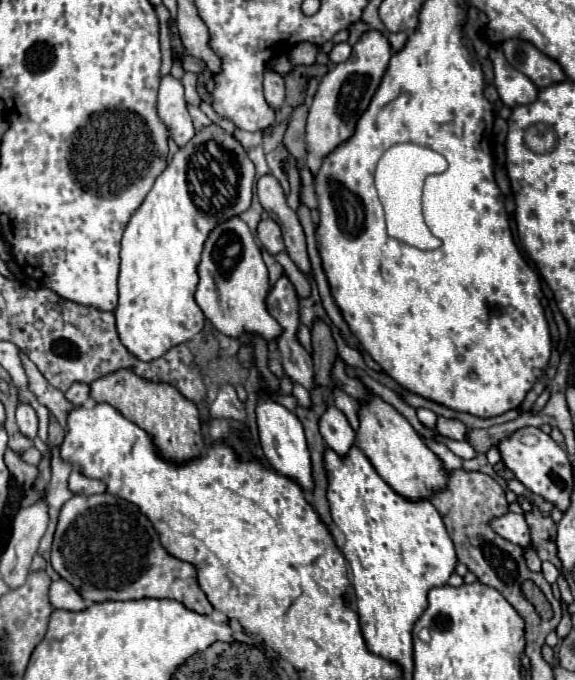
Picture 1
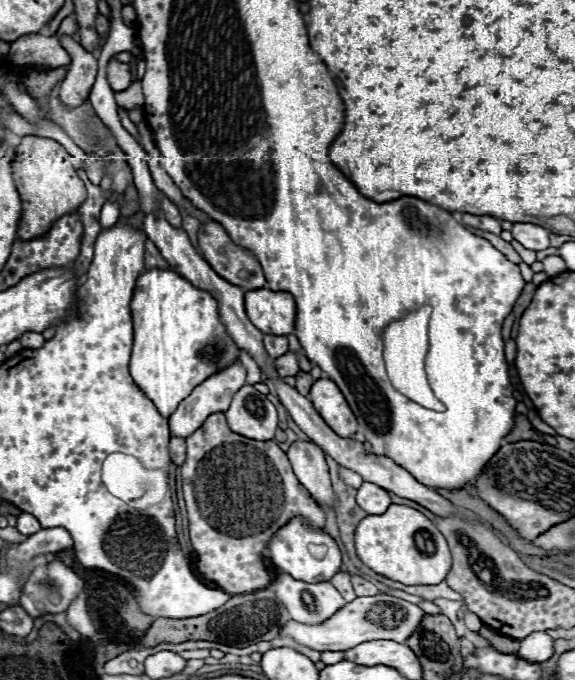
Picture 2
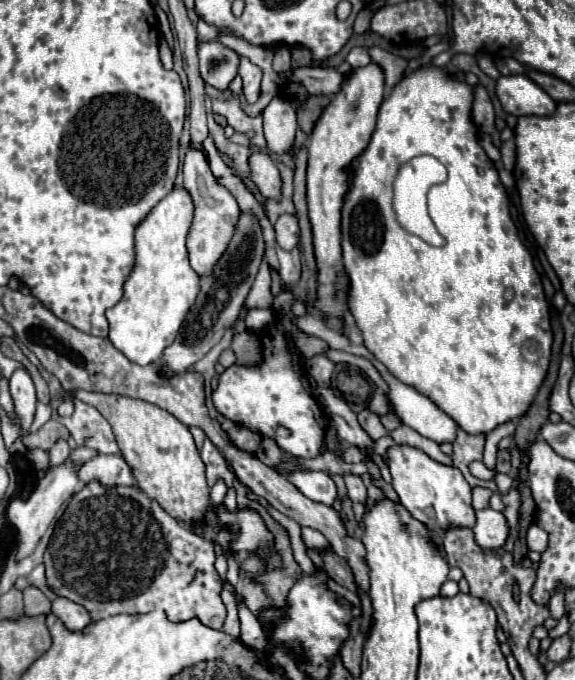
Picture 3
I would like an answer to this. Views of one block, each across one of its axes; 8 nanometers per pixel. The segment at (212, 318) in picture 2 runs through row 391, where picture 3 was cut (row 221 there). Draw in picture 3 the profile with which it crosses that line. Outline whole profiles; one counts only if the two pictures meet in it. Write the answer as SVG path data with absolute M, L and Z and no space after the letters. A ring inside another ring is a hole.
M174 186L138 224L136 262L124 282L122 300L106 312L110 322L110 342L134 364L146 366L160 360L164 348L172 344L184 316L200 292L200 276L188 262L186 236L192 226L192 196L184 186Z

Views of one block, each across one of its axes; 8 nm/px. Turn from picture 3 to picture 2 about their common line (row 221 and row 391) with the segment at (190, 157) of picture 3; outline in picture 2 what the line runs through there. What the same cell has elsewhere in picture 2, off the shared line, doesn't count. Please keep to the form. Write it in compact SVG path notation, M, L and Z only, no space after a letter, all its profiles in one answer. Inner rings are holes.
M234 362L232 366L220 370L218 374L204 380L200 386L194 388L194 392L186 400L182 400L178 404L176 412L170 416L170 434L180 436L180 438L188 438L204 422L204 418L208 418L208 414L214 414L216 410L226 412L232 402L232 394L236 394L236 390L240 390L244 384L246 384L246 372L240 362Z

